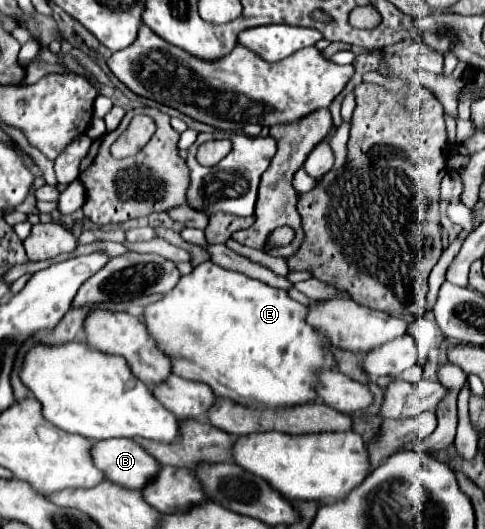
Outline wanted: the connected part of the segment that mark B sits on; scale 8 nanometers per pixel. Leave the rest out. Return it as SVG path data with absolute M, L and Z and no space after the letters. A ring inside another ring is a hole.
M105 439L93 443L93 463L121 487L143 491L159 473L159 463L133 439Z

